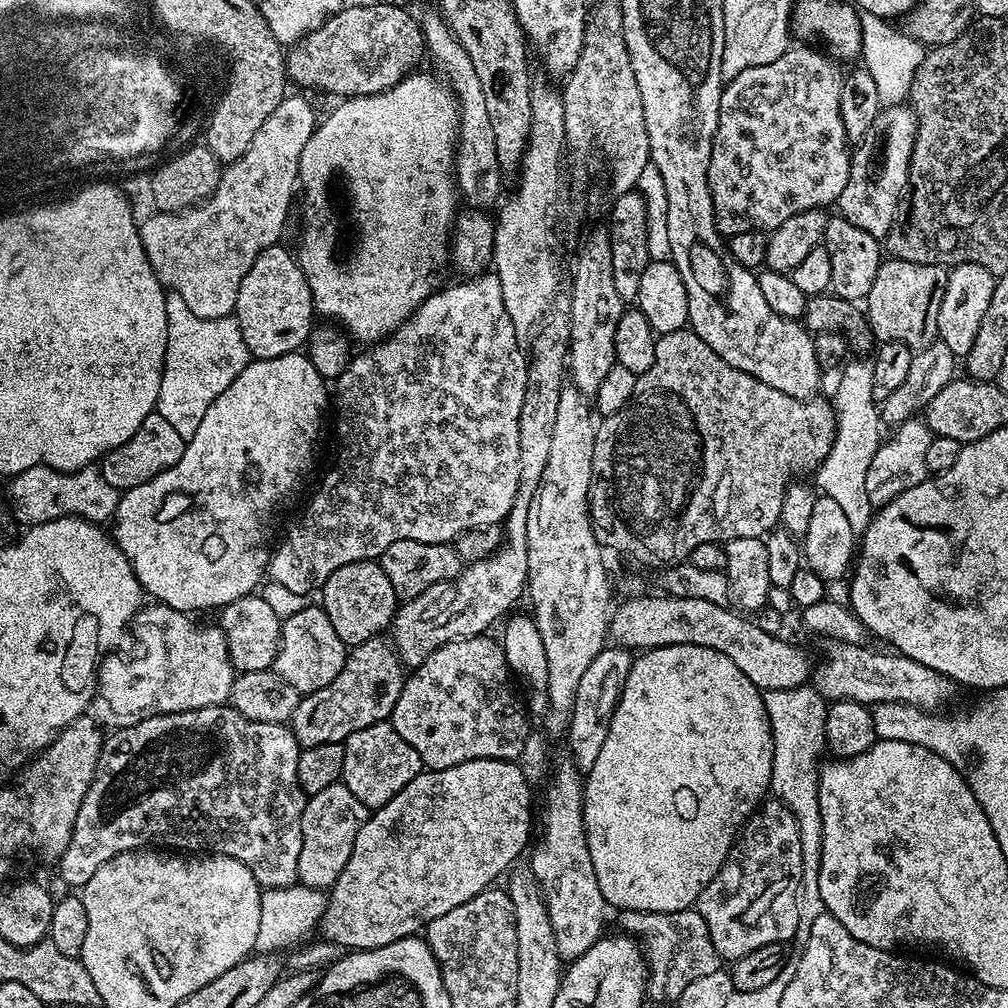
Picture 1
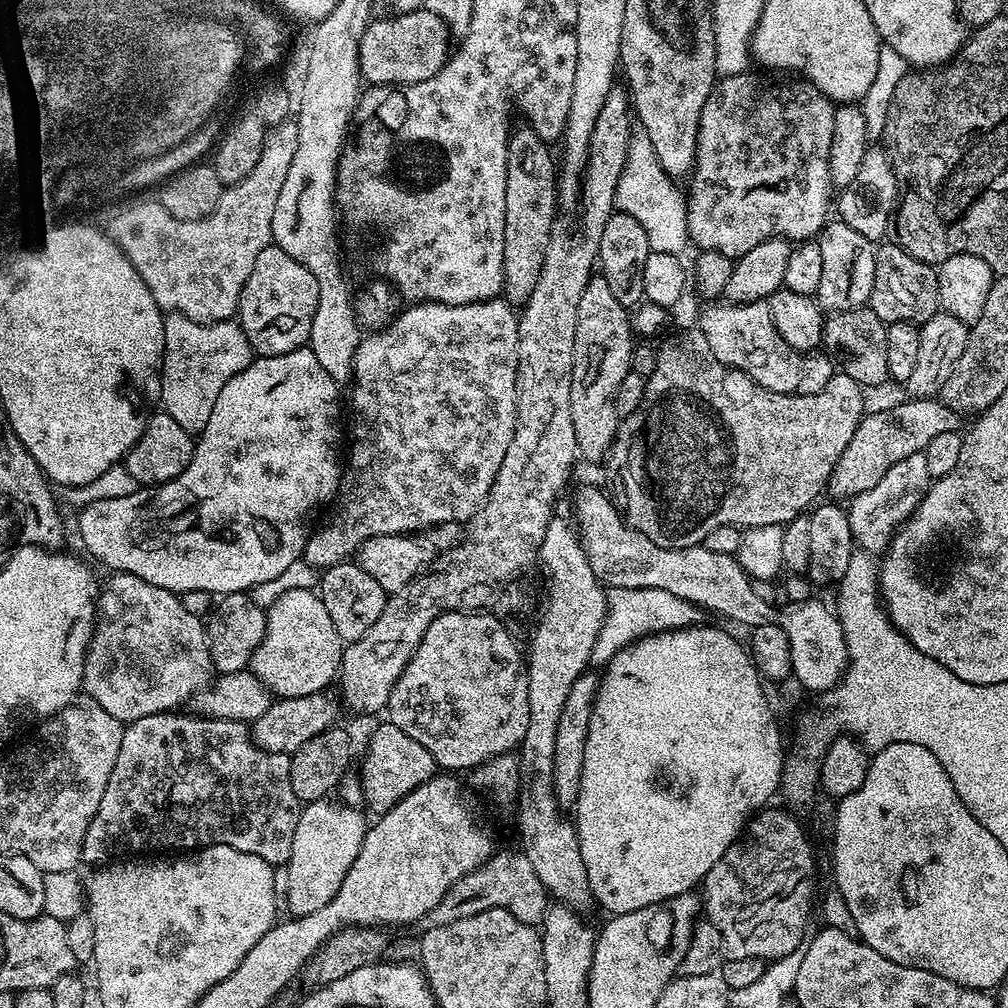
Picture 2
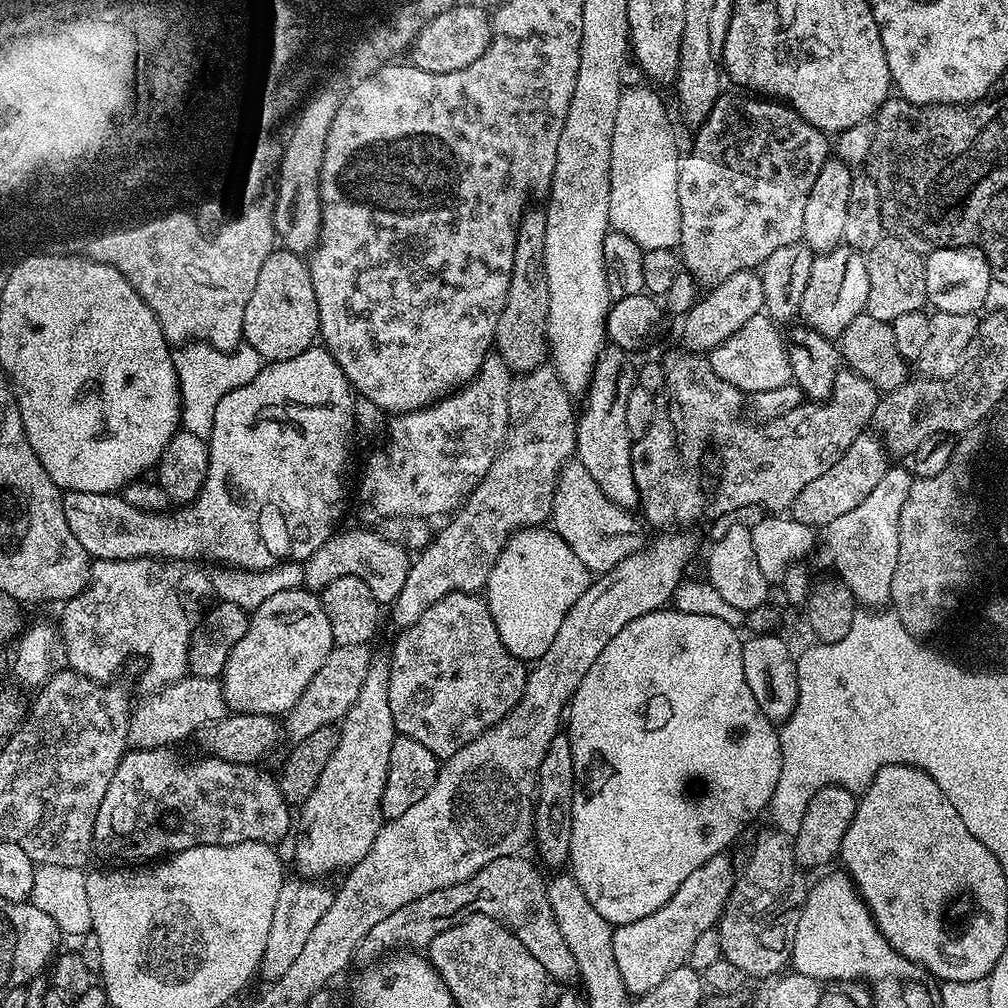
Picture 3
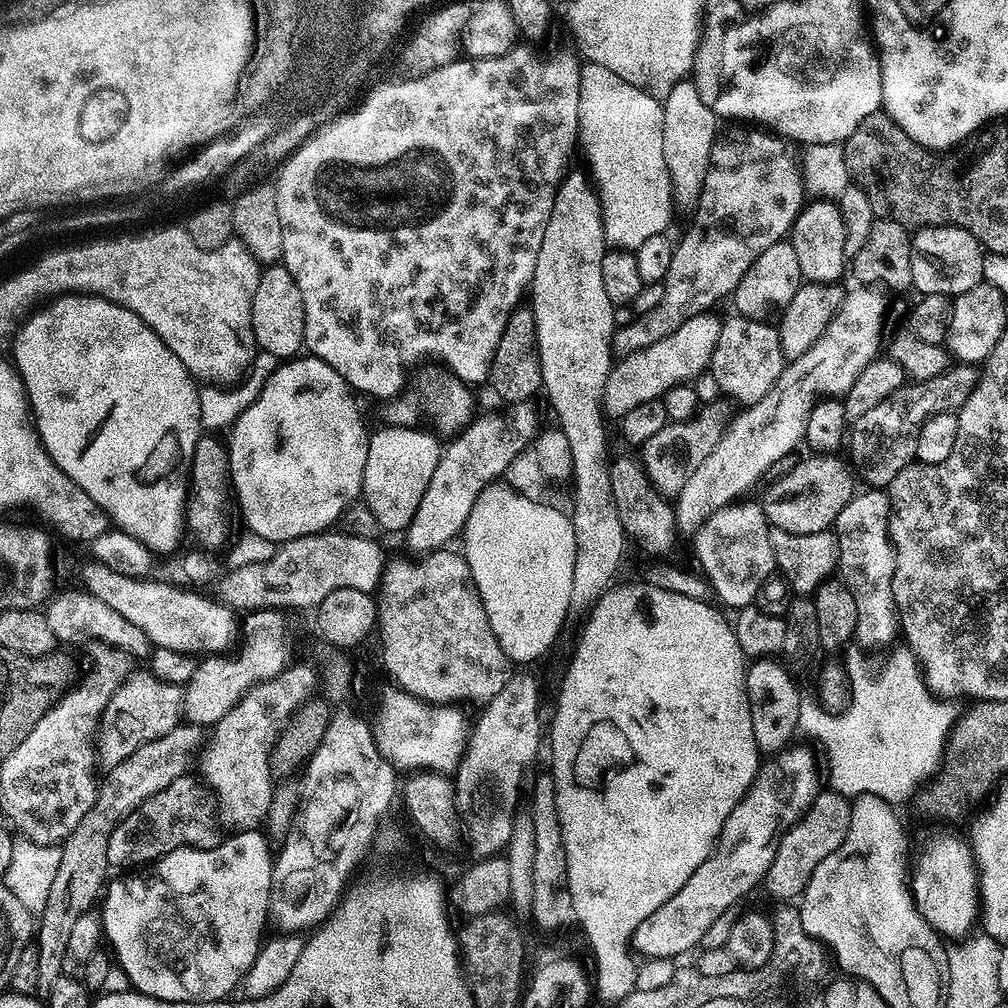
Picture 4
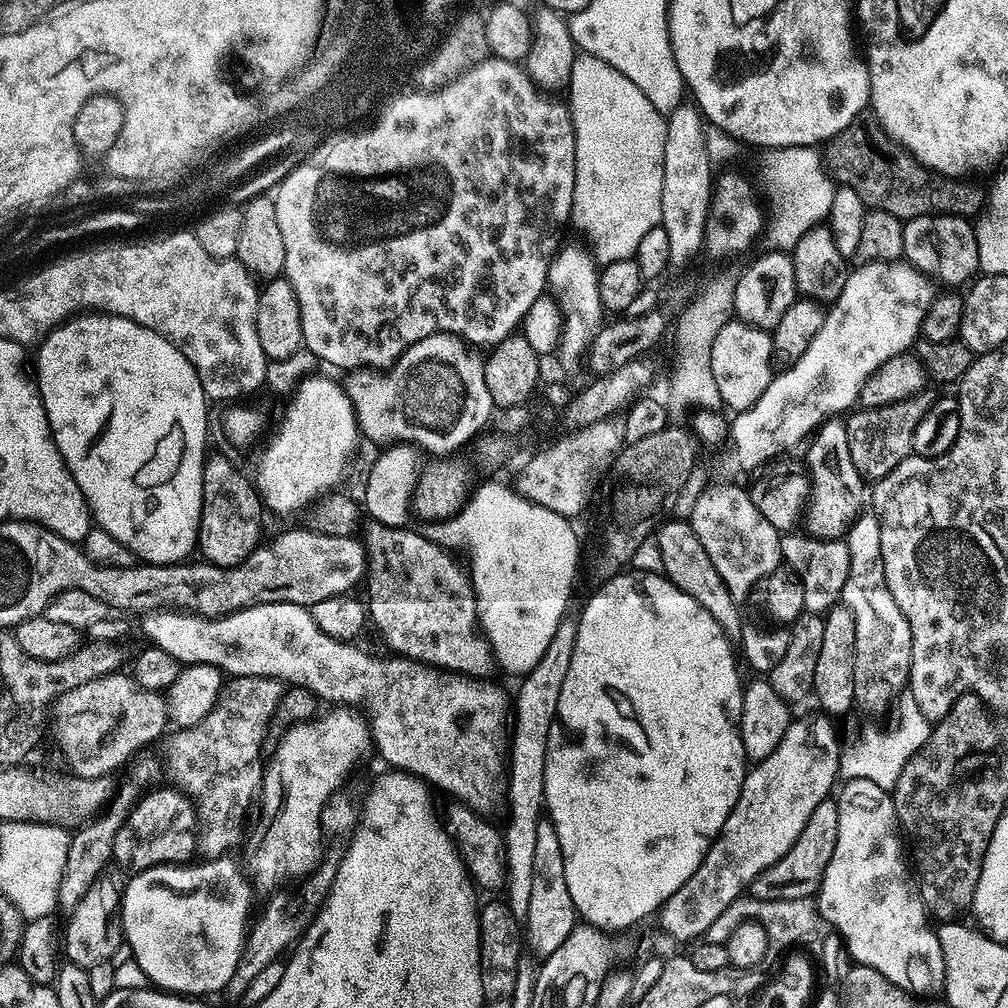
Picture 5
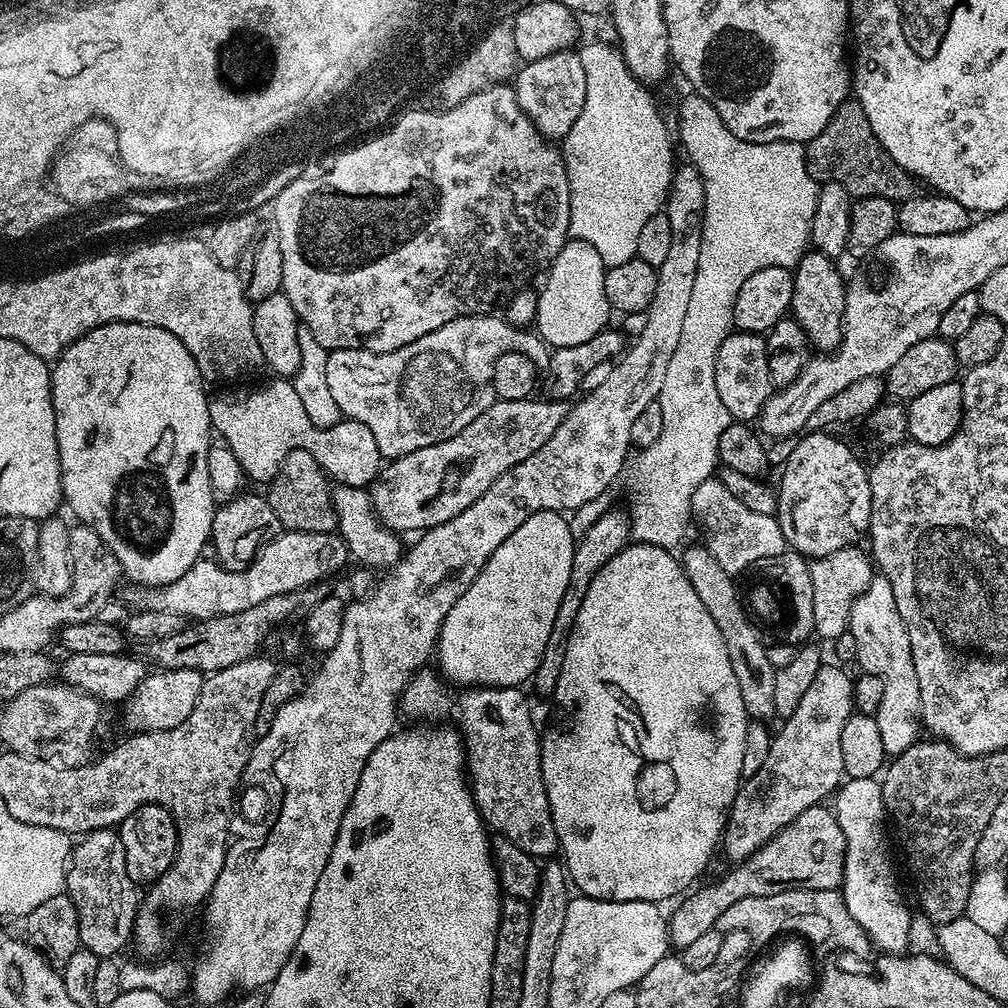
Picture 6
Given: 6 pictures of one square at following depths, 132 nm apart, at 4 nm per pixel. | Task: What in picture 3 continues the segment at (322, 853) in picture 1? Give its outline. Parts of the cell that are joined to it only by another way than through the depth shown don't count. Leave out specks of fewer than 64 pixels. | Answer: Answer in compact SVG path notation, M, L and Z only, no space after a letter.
M316 878L285 879L282 890L278 890L278 898L274 901L274 919L270 921L270 938L266 938L266 950L262 954L262 962L258 969L259 979L271 982L282 978L286 970L298 958L302 946L306 946L306 938L310 938L314 926L322 919L322 914L330 906L334 892L324 882Z

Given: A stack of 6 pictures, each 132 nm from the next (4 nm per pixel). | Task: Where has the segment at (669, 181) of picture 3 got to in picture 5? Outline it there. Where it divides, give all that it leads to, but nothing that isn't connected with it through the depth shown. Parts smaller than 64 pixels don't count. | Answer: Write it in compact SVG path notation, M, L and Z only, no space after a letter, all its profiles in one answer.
M577 55L572 67L572 77L568 79L566 95L568 95L566 103L572 114L572 125L576 135L576 173L574 174L574 198L572 199L572 215L570 217L571 227L576 227L588 239L586 241L587 247L597 265L603 266L610 262L633 259L638 250L638 242L642 242L642 237L647 232L657 228L662 218L662 166L666 154L668 121L658 110L654 110L650 98L646 98L646 94L642 94L642 90L638 90L638 86L634 86L634 82L630 82L630 78L626 78L626 74L614 70L614 66L602 62L602 58L597 56Z

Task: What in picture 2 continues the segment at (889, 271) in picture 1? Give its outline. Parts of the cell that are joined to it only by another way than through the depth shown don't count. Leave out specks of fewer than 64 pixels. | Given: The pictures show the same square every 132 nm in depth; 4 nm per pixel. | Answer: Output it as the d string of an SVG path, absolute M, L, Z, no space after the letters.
M884 242L876 248L874 290L868 304L884 324L906 322L917 326L941 311L937 269L933 265L914 258L895 242Z

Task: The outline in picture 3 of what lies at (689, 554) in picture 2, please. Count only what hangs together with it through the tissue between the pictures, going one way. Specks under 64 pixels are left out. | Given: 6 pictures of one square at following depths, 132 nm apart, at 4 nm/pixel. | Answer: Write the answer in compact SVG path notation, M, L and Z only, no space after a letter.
M569 460L560 471L552 499L550 522L553 531L567 542L589 572L608 572L622 559L640 551L644 544L642 528L632 515L629 509L619 508L617 504L610 502L610 498L606 498L606 494L602 494L602 490L598 490L598 482L590 478L586 466L582 466L579 460Z

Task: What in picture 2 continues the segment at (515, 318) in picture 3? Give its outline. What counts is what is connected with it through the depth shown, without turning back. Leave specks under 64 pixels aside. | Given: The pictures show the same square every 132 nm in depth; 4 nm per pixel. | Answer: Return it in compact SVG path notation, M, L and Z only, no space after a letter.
M527 126L508 137L506 162L506 234L504 235L503 299L523 306L540 281L544 254L553 243L552 219L558 209L558 164L548 153L549 145Z

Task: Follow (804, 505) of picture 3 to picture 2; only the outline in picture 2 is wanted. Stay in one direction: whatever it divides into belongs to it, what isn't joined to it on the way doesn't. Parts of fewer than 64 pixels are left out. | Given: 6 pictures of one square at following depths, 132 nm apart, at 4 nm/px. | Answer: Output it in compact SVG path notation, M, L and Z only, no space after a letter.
M908 398L896 408L867 413L858 430L854 430L850 446L842 450L828 480L827 491L851 498L870 490L870 486L875 486L894 462L902 462L902 458L910 458L910 454L923 452L933 438L938 438L938 434L960 432L960 422L961 417L939 398Z

